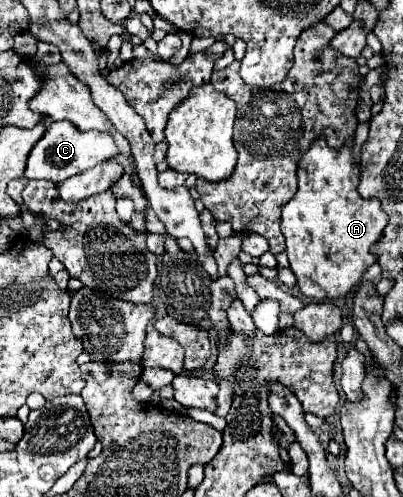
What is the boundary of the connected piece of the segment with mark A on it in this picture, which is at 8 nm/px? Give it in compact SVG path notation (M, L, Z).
M317 137L299 159L299 189L281 213L281 233L287 245L285 253L297 277L297 287L313 301L347 295L361 283L367 267L377 263L377 255L369 249L379 241L387 225L381 201L363 199L355 189L361 167L357 167L353 159L353 147L355 141L349 141L341 149L333 149L323 137Z

